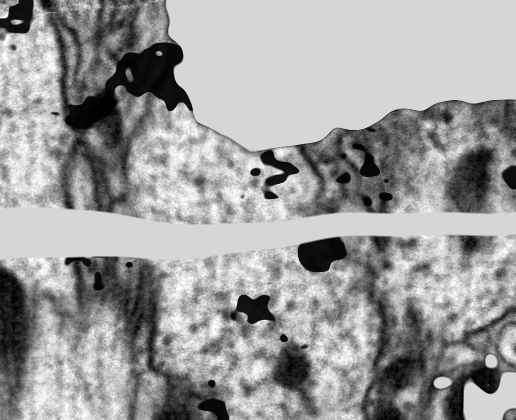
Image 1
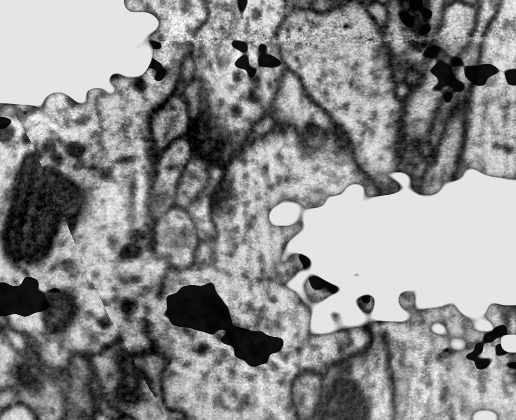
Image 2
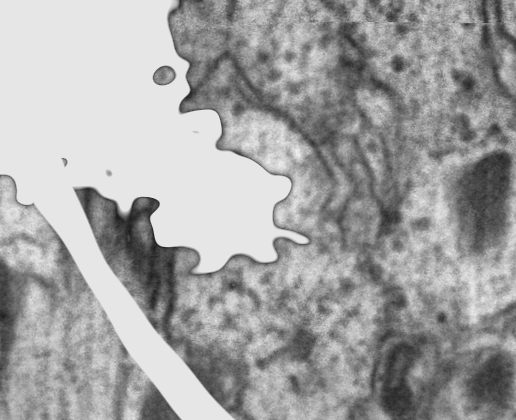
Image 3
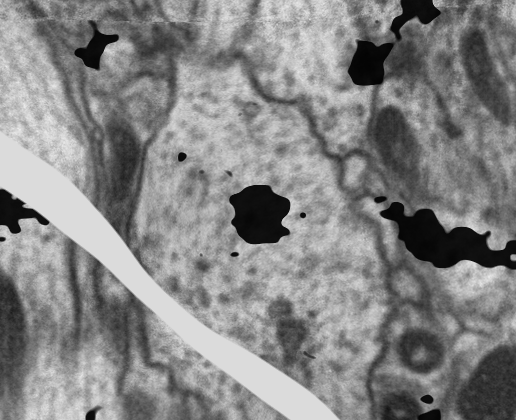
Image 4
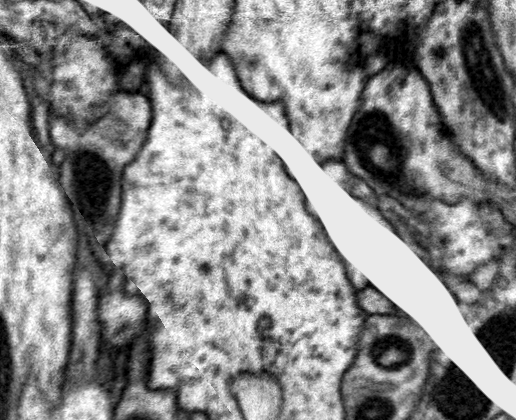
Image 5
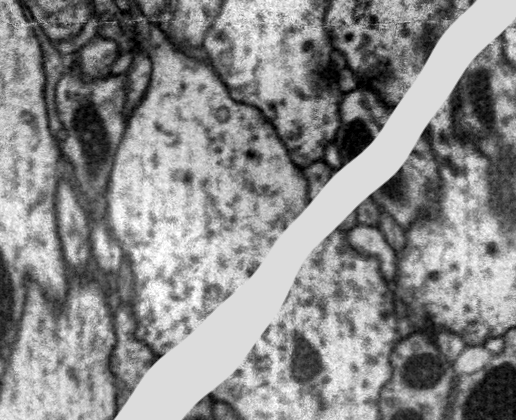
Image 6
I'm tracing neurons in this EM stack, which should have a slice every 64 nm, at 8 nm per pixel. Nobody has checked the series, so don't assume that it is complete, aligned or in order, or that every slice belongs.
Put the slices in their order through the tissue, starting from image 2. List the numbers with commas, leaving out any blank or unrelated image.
2, 3, 1, 6, 4, 5

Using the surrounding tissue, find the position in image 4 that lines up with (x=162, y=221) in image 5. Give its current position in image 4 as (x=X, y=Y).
(x=165, y=210)

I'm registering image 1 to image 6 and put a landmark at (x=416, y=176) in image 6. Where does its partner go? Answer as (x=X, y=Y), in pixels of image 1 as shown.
(x=401, y=149)

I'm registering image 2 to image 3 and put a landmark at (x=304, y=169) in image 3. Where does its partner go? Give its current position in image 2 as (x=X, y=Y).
(x=232, y=193)

